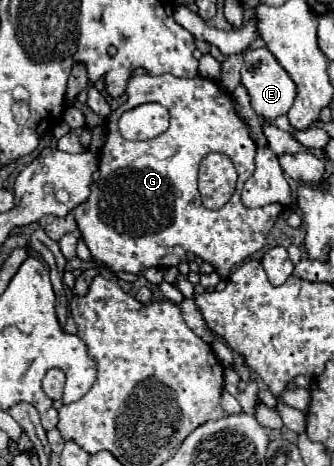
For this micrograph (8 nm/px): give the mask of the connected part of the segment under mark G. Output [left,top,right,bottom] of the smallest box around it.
[73,70,283,280]

